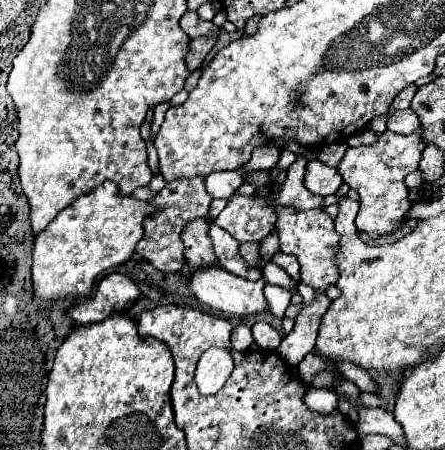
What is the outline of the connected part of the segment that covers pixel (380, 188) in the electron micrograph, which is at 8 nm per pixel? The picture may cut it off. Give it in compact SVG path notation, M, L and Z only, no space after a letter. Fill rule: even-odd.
M386 130L386 134L382 134L376 144L346 150L336 170L342 180L360 194L360 210L356 216L356 228L360 232L376 238L400 228L400 224L404 222L404 214L412 206L408 200L408 188L404 184L404 178L406 174L418 170L418 162L424 148L426 146L420 138L420 130L408 136Z

